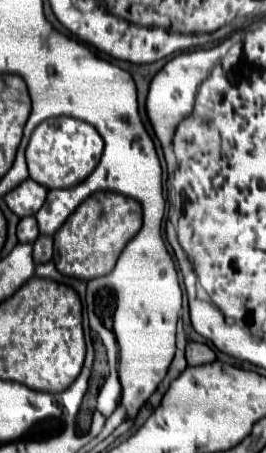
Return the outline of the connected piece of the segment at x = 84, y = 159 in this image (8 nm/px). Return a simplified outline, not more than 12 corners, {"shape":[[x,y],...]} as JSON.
{"shape":[[77,118],[41,122],[29,178],[71,188],[99,164],[103,140]]}

